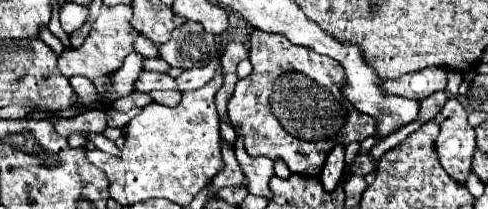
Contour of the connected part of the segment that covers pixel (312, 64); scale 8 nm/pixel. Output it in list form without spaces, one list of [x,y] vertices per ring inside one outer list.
[[[254,30],[250,34],[250,62],[254,66],[252,74],[238,80],[234,96],[228,102],[228,118],[238,128],[238,134],[244,138],[244,148],[250,156],[266,156],[270,160],[284,160],[292,174],[302,176],[320,176],[322,164],[334,146],[348,146],[350,142],[362,142],[368,136],[376,136],[376,120],[366,120],[366,126],[356,126],[360,120],[360,112],[346,100],[338,98],[334,102],[334,112],[330,112],[328,120],[328,84],[346,84],[346,76],[338,62],[328,56],[320,56],[310,48],[302,48],[290,44],[284,36],[266,34],[262,30]]]

